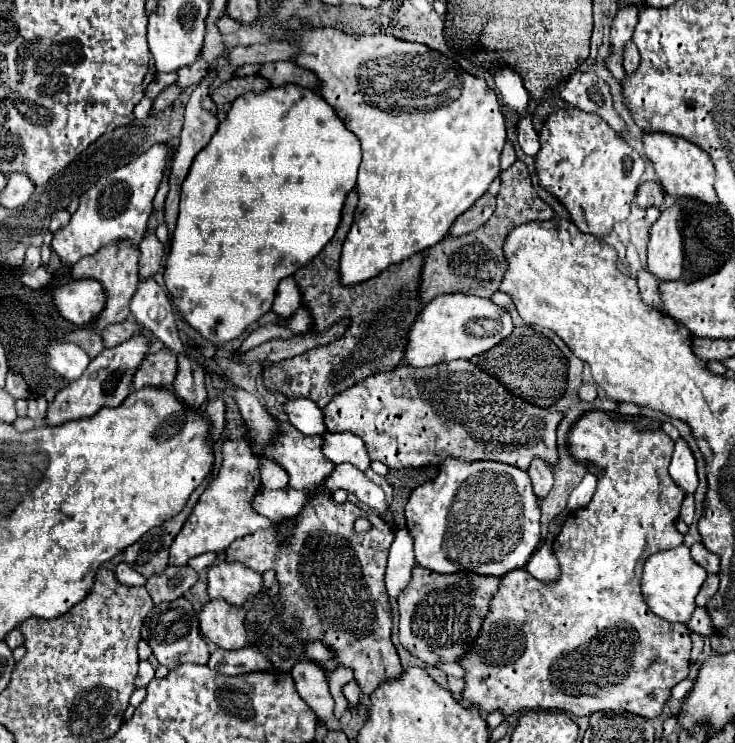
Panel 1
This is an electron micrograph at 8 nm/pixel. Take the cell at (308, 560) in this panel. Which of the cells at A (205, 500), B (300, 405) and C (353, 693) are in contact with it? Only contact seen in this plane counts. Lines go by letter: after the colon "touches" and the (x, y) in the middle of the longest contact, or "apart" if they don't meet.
A: touches (250, 534)
B: touches (301, 432)
C: touches (357, 684)

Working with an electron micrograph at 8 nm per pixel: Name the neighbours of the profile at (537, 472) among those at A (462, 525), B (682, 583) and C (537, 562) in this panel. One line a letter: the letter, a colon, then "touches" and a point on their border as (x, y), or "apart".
A: touches (532, 485)
B: apart
C: apart

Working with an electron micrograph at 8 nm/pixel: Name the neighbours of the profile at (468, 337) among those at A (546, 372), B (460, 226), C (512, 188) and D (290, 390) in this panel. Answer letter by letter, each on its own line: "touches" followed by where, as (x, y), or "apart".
A: touches (503, 338)
B: apart
C: touches (457, 292)
D: touches (409, 332)

